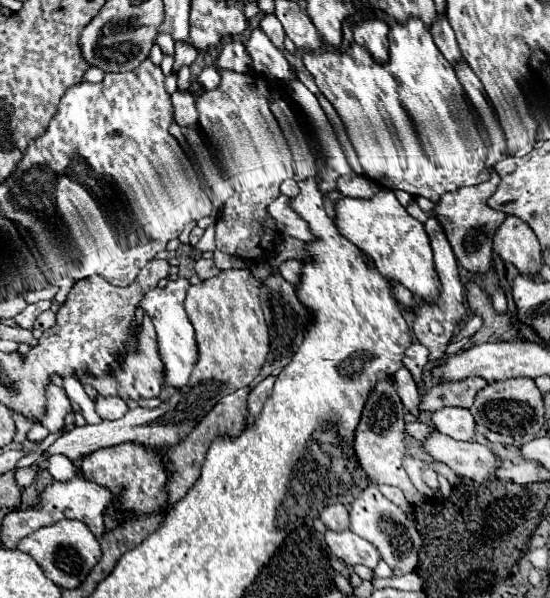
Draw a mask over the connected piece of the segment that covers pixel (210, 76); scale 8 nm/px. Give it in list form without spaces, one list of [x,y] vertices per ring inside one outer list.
[[[214,66],[204,68],[204,70],[200,72],[198,80],[202,82],[204,90],[214,90],[214,88],[218,88],[218,86],[220,86],[220,72],[218,72]]]

